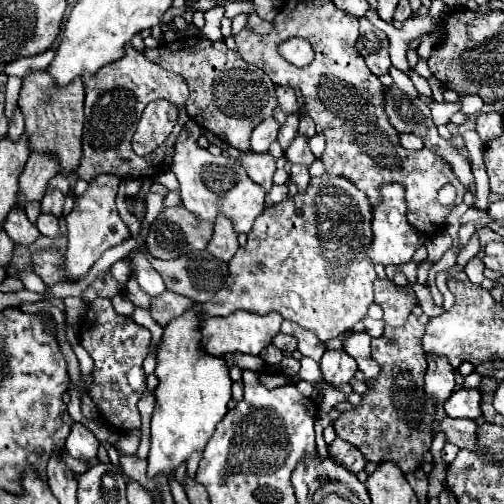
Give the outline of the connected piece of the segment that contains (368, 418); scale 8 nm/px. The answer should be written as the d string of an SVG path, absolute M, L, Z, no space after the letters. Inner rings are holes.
M412 313L402 327L384 327L384 335L372 339L372 357L380 363L382 373L374 383L366 383L369 392L354 413L342 413L334 423L338 437L354 443L368 461L392 461L402 473L410 473L422 465L422 455L430 449L436 423L436 407L426 399L422 379L426 357L422 355L424 325Z

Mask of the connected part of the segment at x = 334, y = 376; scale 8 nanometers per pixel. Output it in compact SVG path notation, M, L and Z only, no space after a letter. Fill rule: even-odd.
M326 351L320 361L320 367L322 367L324 381L330 383L332 387L350 383L350 379L358 371L354 359L346 355L346 351Z

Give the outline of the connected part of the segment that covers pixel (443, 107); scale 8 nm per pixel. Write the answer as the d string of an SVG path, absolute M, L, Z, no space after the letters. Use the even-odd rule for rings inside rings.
M419 95L419 98L430 105L431 117L435 125L446 125L450 122L451 117L461 110L461 102L455 103L436 103L431 98ZM452 105L452 107L448 107Z

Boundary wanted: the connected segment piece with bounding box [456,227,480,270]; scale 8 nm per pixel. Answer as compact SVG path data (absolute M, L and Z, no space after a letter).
M480 227L476 228L475 234L471 237L468 245L461 250L460 254L457 257L456 265L459 266L462 270L465 269L468 261L476 256L479 252L479 233Z

